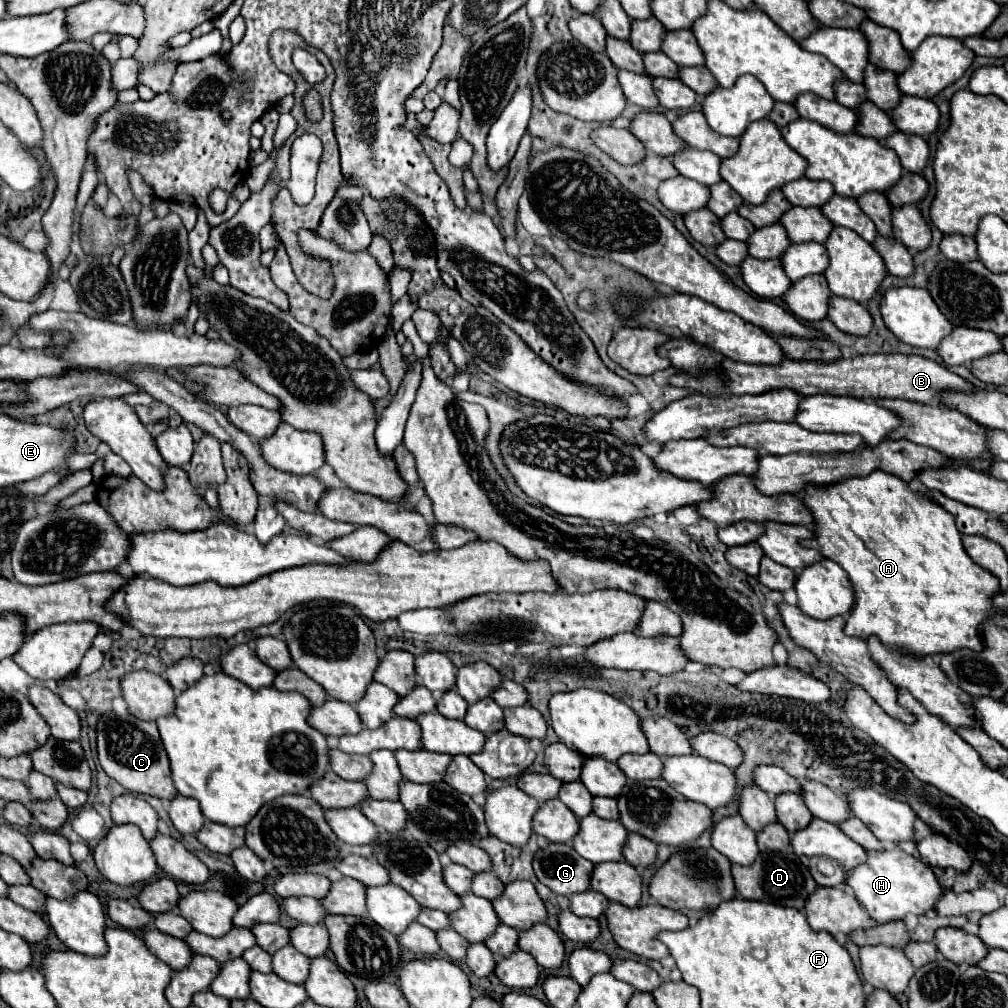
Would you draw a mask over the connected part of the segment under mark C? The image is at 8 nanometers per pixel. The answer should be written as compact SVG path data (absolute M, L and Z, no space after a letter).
M110 712L102 716L98 722L98 762L110 778L132 794L148 794L160 800L172 800L178 794L156 722L144 722L132 714L118 716Z

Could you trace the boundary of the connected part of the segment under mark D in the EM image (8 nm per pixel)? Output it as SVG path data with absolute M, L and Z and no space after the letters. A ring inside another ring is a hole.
M792 850L784 852L762 852L758 862L752 866L732 866L732 876L736 882L736 890L740 898L772 902L778 906L790 906L796 910L804 910L810 894L816 892L818 884L814 882L810 870L800 862L800 858Z

